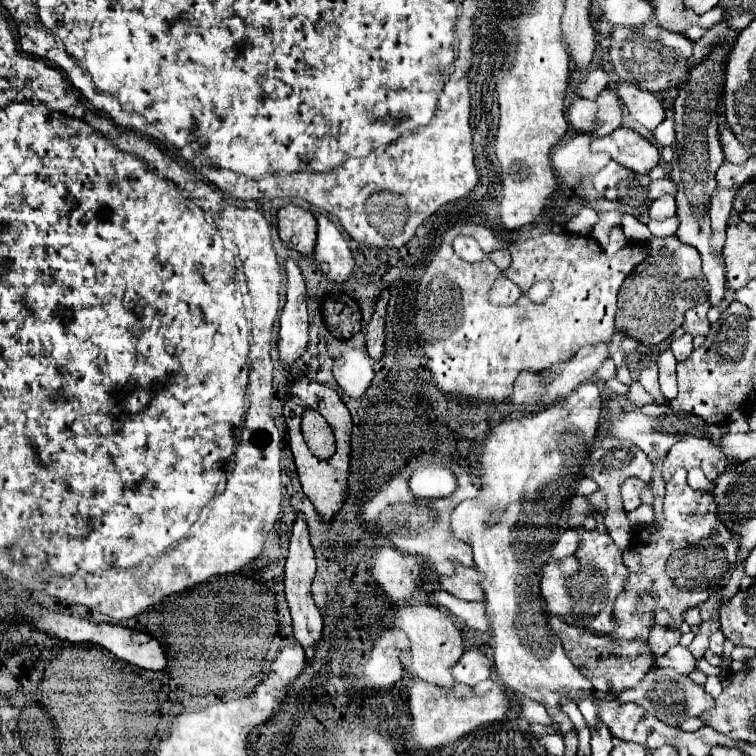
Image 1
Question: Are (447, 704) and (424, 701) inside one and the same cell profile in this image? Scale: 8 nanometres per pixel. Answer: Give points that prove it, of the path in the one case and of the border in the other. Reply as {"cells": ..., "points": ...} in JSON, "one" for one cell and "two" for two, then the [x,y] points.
{"cells":"one","points":[[431,713]]}

